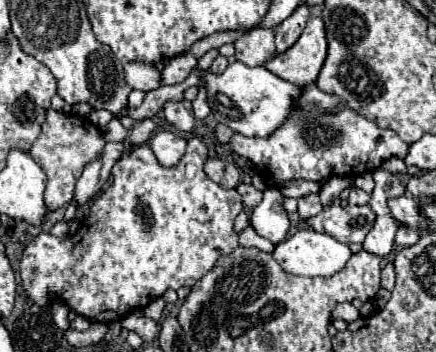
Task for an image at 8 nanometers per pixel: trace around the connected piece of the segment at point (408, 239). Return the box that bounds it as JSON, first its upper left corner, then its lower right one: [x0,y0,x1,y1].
[394,226,420,248]

